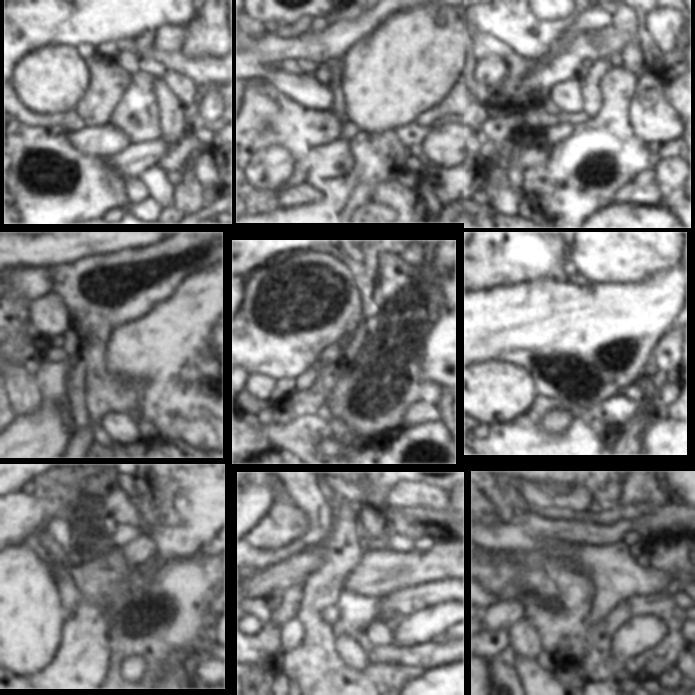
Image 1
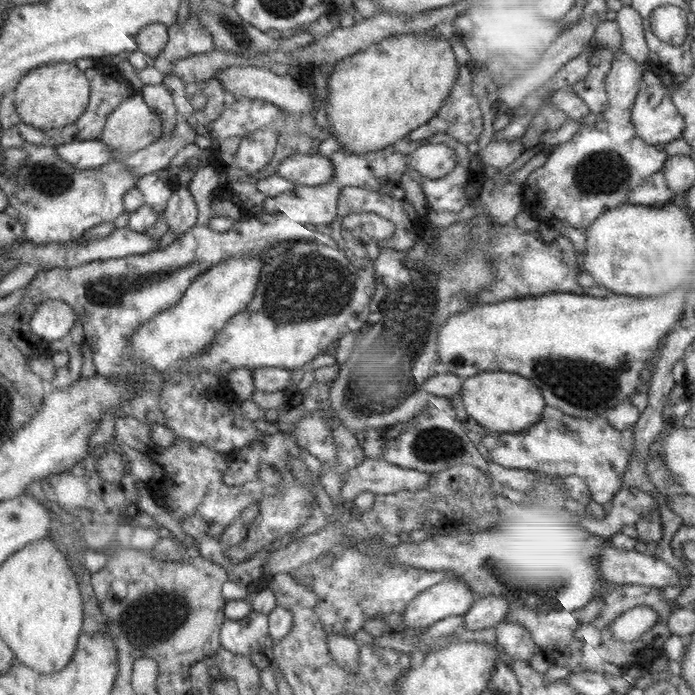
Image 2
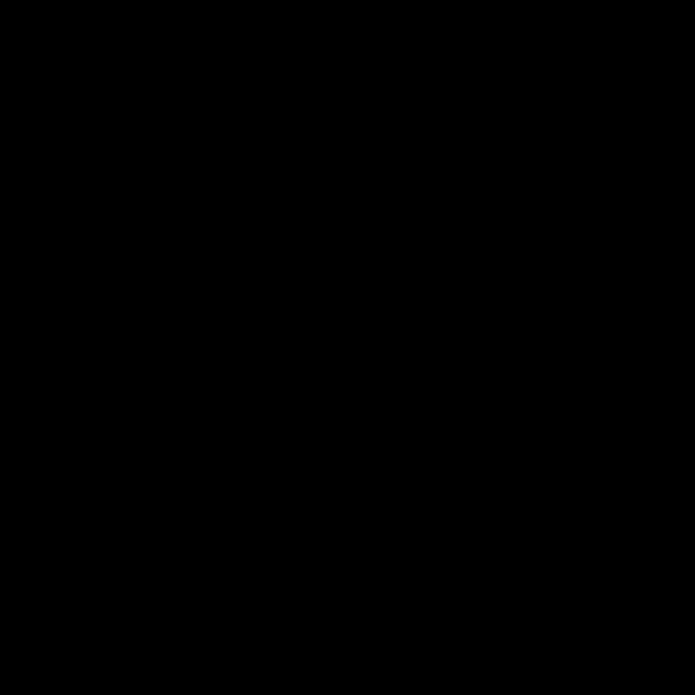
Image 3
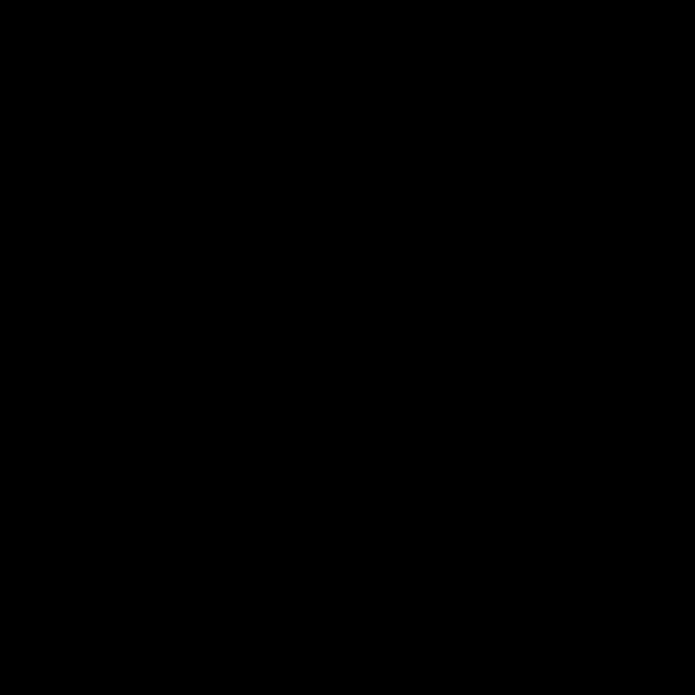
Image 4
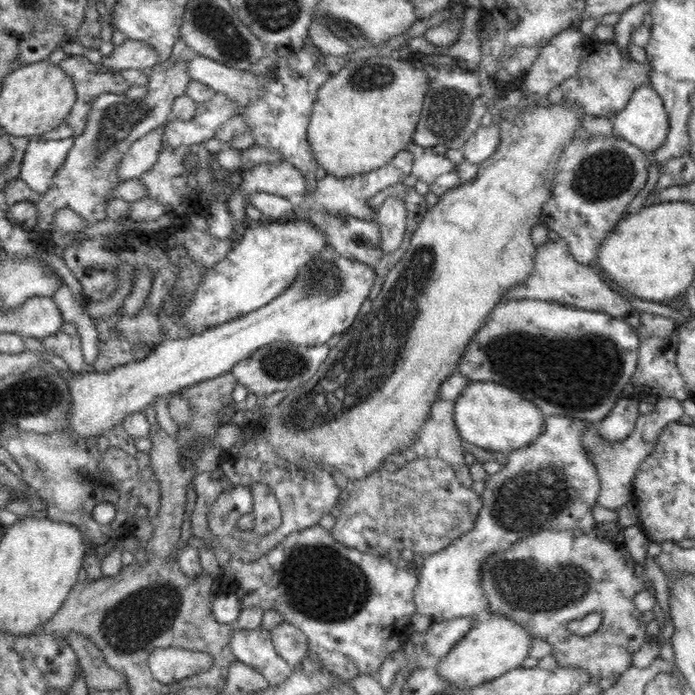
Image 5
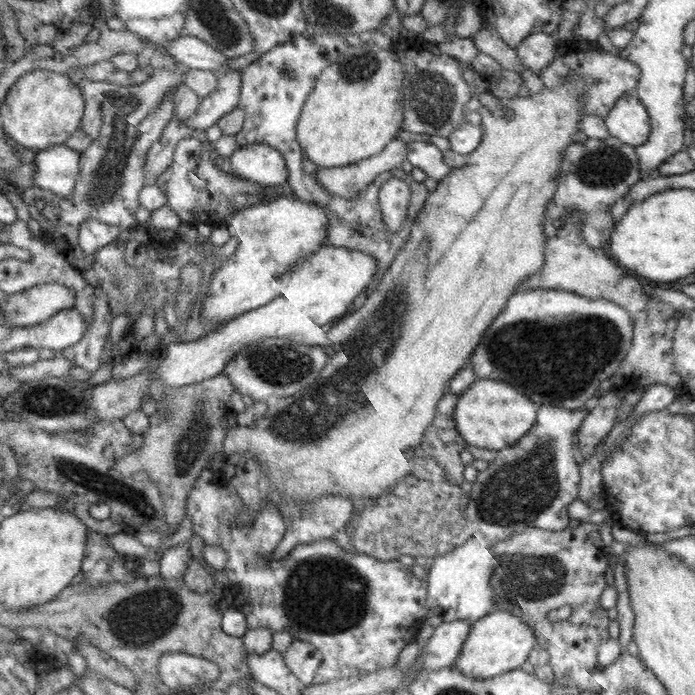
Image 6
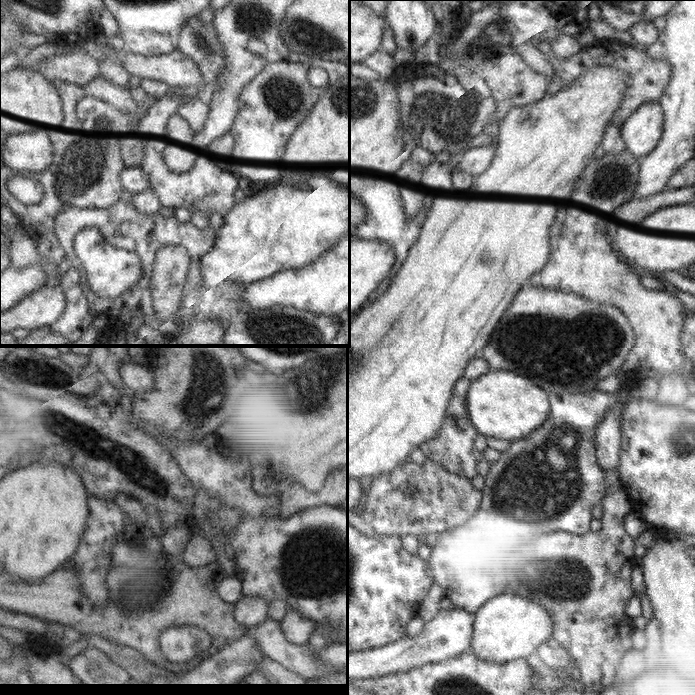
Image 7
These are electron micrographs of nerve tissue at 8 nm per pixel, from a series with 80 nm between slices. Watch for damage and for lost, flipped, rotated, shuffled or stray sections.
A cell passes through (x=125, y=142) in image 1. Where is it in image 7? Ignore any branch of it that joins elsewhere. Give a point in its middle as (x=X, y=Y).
(x=35, y=151)

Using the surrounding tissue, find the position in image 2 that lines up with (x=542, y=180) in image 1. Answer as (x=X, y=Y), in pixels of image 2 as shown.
(x=544, y=187)

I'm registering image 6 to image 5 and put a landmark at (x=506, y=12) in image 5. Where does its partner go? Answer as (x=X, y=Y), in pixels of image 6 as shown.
(x=486, y=5)

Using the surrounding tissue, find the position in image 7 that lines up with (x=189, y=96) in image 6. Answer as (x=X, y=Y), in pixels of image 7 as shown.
(x=179, y=120)

